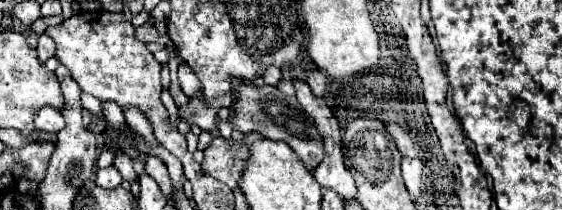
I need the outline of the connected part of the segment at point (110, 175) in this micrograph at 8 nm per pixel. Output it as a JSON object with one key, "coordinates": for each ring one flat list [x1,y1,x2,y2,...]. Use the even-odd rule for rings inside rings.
{"coordinates":[[114,166,98,168,96,186,100,186,100,188,116,188,116,186,120,186,120,182,122,182,122,176]]}

